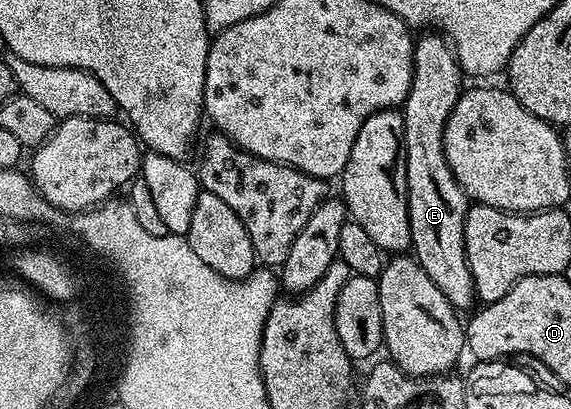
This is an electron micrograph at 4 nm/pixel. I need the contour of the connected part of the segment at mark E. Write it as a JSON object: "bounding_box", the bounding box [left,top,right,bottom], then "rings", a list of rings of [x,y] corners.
{"bounding_box":[402,33,477,309],"rings":[[[424,33],[412,49],[412,88],[402,104],[404,156],[410,209],[411,254],[426,269],[430,281],[442,289],[446,301],[457,309],[477,302],[474,277],[466,261],[464,222],[470,200],[458,185],[444,152],[446,121],[460,100],[462,72],[452,44],[440,33]]]}

